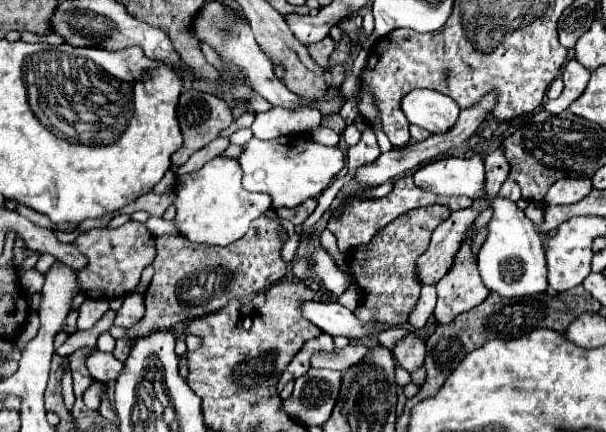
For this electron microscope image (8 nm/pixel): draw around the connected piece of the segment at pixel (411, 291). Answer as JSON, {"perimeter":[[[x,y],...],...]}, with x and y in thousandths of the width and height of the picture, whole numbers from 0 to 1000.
{"perimeter":[[[726,472],[663,495],[650,514],[644,514],[644,523],[630,528],[604,574],[587,574],[574,593],[578,639],[597,676],[597,704],[594,713],[587,713],[587,731],[594,741],[627,741],[649,757],[685,766],[673,736],[690,704],[696,662],[690,648],[686,602],[690,593],[696,593],[696,583],[703,583],[713,537],[736,509],[736,500],[743,500],[743,481]]]}

